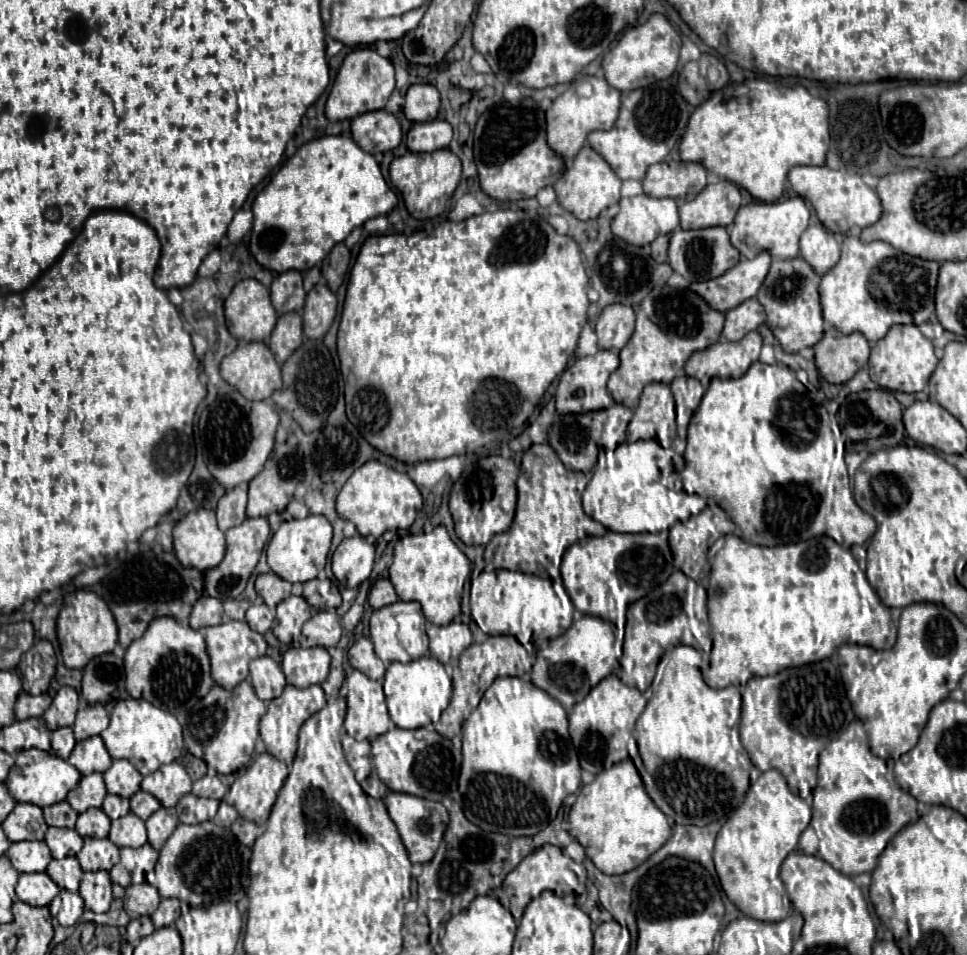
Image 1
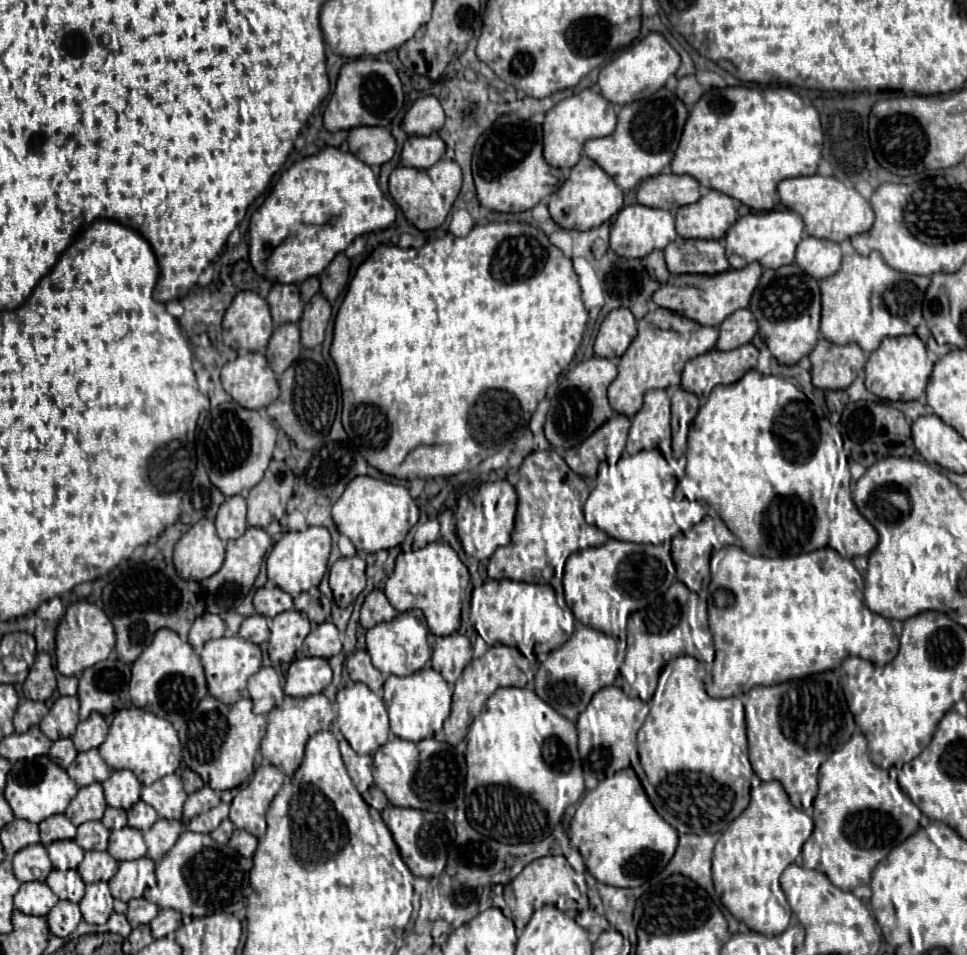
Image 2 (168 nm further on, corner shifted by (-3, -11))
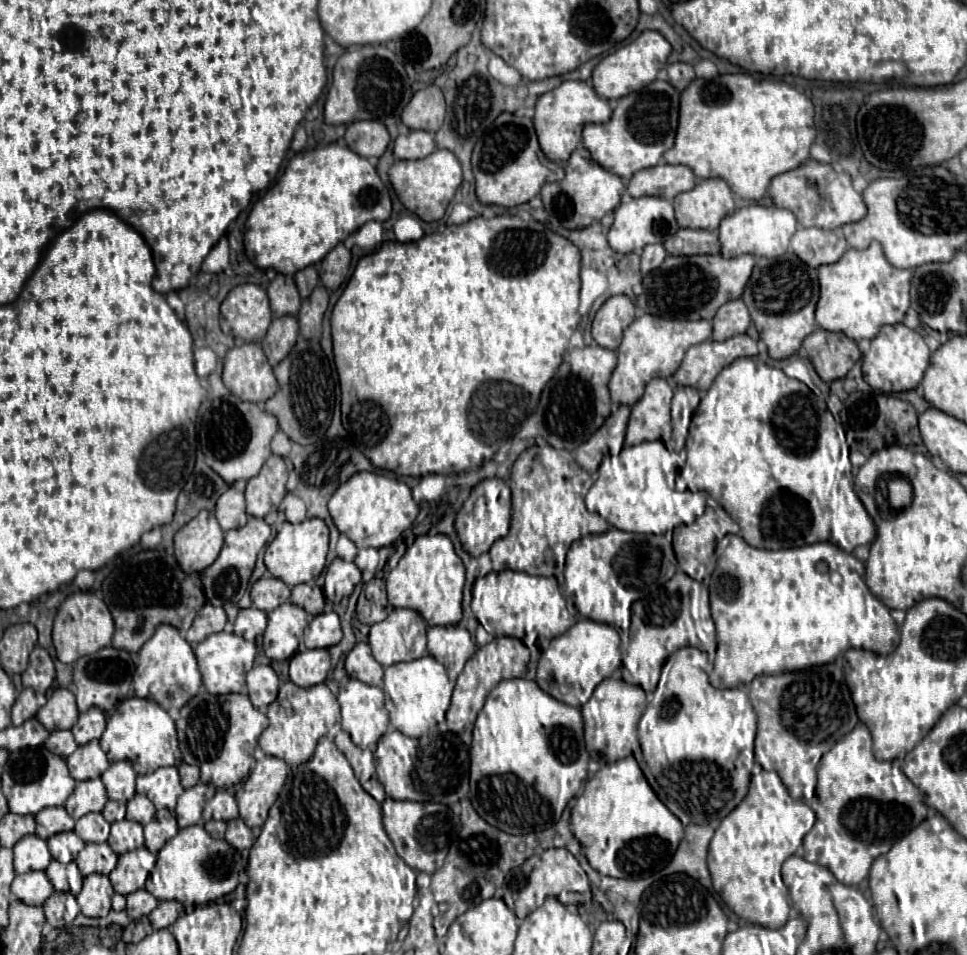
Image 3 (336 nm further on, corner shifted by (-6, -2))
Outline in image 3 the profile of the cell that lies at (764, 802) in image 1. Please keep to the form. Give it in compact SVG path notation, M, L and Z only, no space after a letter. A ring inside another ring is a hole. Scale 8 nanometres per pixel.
M756 755L754 758L755 764L751 771L746 799L730 815L726 815L726 819L722 819L720 827L716 829L716 833L710 841L708 869L712 875L714 889L738 917L742 917L750 923L758 923L762 927L782 927L788 921L790 903L788 903L788 887L784 885L784 881L780 877L780 867L802 845L802 839L812 829L816 817L814 817L814 811L806 803L790 797L788 789L784 787L782 779L778 777L776 771L764 769L756 761Z

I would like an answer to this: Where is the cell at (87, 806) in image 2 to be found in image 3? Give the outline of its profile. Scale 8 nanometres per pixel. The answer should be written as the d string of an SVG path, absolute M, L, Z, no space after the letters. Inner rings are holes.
M90 779L90 781L80 781L76 785L74 793L68 797L64 807L74 819L80 819L86 813L102 811L106 801L108 801L108 795L102 779Z

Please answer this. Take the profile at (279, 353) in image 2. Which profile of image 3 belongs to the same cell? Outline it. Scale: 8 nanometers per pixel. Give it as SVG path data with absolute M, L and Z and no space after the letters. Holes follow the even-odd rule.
M284 315L272 321L264 341L262 349L266 351L266 357L270 359L270 365L278 365L294 347L298 337L298 319L294 315Z

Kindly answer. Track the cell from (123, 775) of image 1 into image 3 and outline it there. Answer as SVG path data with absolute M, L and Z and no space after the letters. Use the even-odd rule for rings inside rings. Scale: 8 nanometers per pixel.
M112 763L104 773L102 781L106 785L108 797L114 801L130 801L136 793L136 771L130 763Z

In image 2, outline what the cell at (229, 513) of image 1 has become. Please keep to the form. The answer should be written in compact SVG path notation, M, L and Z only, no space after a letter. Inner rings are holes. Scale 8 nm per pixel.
M231 496L223 502L223 508L219 508L217 518L215 518L217 536L223 542L243 536L243 532L247 528L245 512L247 512L247 504L241 496Z

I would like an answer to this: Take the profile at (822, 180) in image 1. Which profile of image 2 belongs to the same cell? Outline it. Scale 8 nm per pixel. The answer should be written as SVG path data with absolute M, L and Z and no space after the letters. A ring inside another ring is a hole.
M819 174L813 176L801 176L801 178L787 178L779 182L777 188L779 200L783 206L787 206L793 212L799 212L805 222L805 230L809 236L825 238L831 242L843 242L855 234L863 234L873 226L873 210L861 194L843 184L837 178L825 178Z

